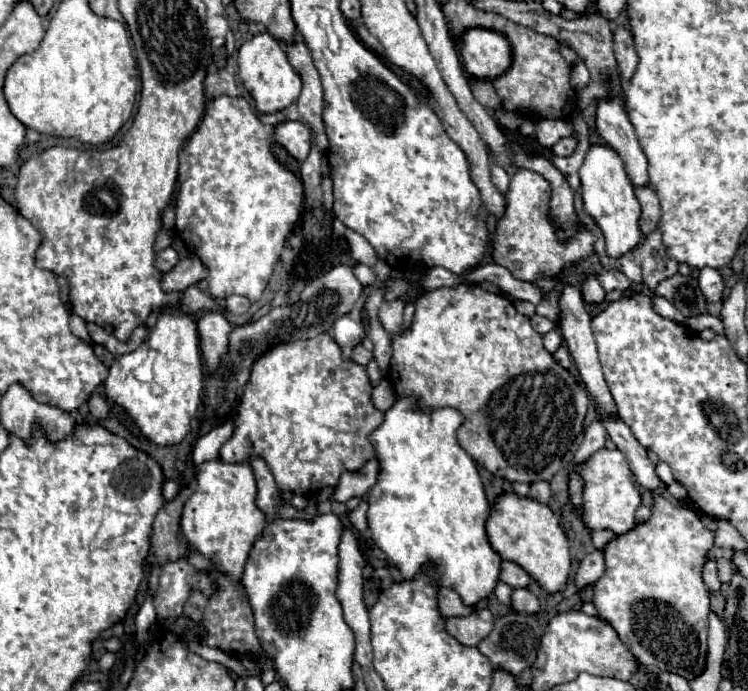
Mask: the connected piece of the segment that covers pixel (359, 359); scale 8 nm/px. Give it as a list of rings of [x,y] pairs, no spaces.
[[[358,344],[358,346],[352,350],[352,360],[354,360],[356,364],[360,364],[360,366],[366,366],[366,364],[372,360],[372,352],[366,350],[366,348],[362,348],[362,344]]]

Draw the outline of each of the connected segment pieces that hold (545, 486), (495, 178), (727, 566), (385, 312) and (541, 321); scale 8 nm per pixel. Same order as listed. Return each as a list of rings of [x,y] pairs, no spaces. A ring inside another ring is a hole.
[[[538,481],[530,486],[531,493],[528,494],[529,497],[542,502],[543,504],[547,504],[550,496],[551,496],[551,489],[550,483],[548,481]]]
[[[492,166],[492,182],[502,194],[506,194],[508,186],[510,186],[510,176],[500,166]]]
[[[718,558],[716,560],[716,566],[718,566],[718,578],[720,578],[720,582],[722,584],[726,584],[726,582],[730,582],[732,580],[732,562],[730,560],[726,560],[726,558]]]
[[[392,300],[392,302],[382,302],[378,310],[378,320],[384,326],[386,332],[396,334],[404,316],[404,302],[402,300]]]
[[[534,314],[530,320],[532,320],[532,326],[534,326],[534,330],[536,330],[538,334],[546,334],[546,332],[550,332],[550,330],[556,328],[556,324],[554,324],[552,320],[548,320],[546,316]]]

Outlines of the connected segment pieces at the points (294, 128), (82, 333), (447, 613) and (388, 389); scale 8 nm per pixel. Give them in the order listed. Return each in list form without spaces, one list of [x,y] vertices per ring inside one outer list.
[[[284,120],[274,126],[274,140],[282,144],[298,162],[302,162],[310,150],[310,128],[302,122]]]
[[[76,314],[70,316],[70,328],[74,330],[74,334],[78,334],[78,338],[82,338],[88,344],[92,344],[90,334],[88,334],[88,328],[86,328],[86,322],[80,316],[76,316]]]
[[[440,588],[438,590],[438,610],[440,610],[442,618],[452,618],[452,616],[466,616],[474,608],[464,606],[462,600],[460,600],[460,596],[454,590]]]
[[[388,380],[380,382],[380,386],[376,386],[372,390],[372,402],[378,410],[386,412],[394,402],[396,402],[396,396],[394,396],[394,390],[392,390],[392,384]]]

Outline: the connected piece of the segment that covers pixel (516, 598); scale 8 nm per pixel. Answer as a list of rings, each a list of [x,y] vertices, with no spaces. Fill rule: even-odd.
[[[516,588],[512,592],[512,608],[516,612],[526,612],[526,614],[536,614],[540,610],[540,604],[538,604],[538,598],[526,590],[526,588]]]

